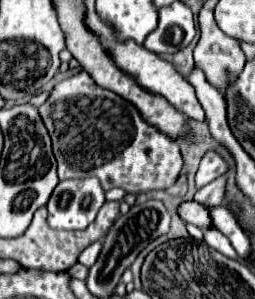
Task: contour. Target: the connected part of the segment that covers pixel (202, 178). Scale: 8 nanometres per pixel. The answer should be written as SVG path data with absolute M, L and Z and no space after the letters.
M209 150L209 152L203 156L201 166L199 166L199 172L197 172L197 176L195 176L197 188L201 188L201 186L209 184L211 180L215 180L215 178L227 174L227 170L229 170L229 164L225 162L225 158L219 156L215 150Z

